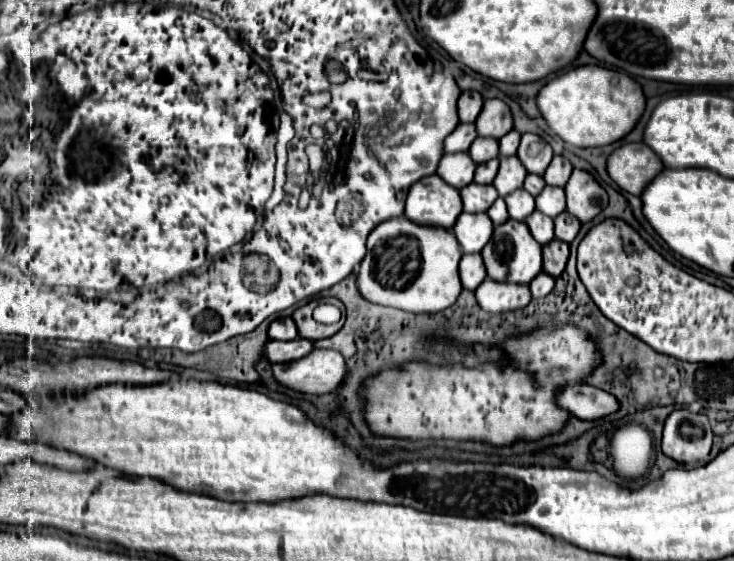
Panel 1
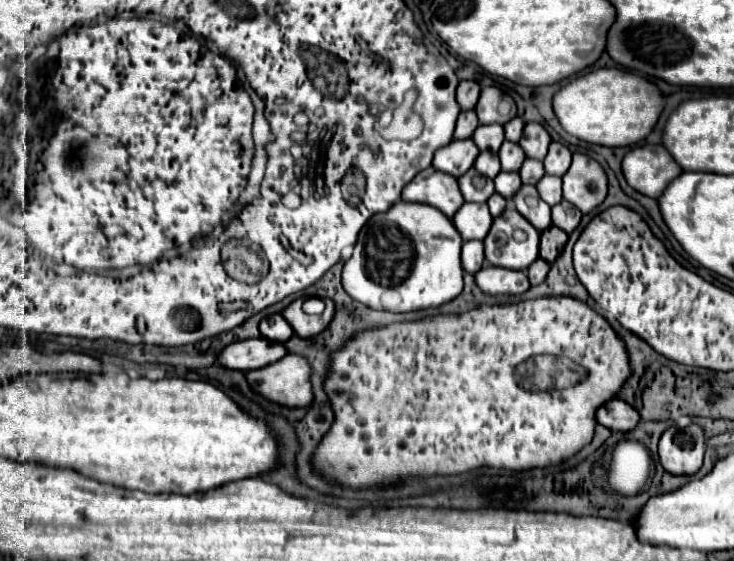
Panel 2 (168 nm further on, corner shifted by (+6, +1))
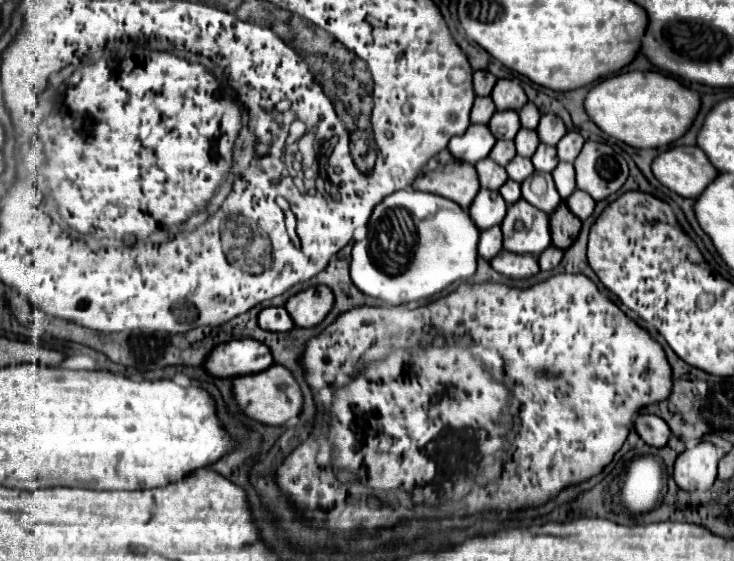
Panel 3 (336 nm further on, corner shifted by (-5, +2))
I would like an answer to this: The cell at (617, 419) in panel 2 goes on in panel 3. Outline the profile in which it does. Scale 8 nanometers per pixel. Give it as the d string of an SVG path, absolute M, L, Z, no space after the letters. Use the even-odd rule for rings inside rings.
M640 414L636 418L636 430L640 434L640 438L648 444L648 446L656 446L656 448L664 448L672 436L668 424L652 414Z

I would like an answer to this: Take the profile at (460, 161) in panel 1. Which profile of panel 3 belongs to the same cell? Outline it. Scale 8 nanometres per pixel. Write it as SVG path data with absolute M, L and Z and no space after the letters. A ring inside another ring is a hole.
M470 124L470 128L462 136L454 136L448 142L448 148L454 158L476 164L490 154L494 144L496 144L496 138L492 136L488 126Z

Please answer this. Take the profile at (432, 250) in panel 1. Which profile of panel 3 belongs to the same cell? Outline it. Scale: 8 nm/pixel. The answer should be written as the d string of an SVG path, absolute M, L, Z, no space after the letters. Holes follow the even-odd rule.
M414 188L386 196L372 212L368 236L354 242L350 276L358 290L388 304L406 304L430 298L454 282L468 280L476 272L478 228L466 210L452 200L424 194Z

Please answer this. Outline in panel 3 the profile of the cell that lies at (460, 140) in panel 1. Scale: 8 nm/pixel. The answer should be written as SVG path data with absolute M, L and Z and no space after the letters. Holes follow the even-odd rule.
M478 96L474 100L474 106L472 106L472 124L488 124L488 120L492 118L492 114L496 112L496 106L492 104L492 98L490 96Z

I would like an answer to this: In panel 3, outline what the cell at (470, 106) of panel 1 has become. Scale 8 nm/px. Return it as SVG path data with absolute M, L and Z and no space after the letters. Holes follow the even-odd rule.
M476 70L474 72L474 92L478 96L488 96L492 92L496 80L498 78L492 72L488 72L488 70Z

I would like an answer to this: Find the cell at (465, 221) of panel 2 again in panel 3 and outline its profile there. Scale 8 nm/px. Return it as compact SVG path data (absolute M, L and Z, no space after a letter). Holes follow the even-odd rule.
M482 188L470 206L470 216L480 230L488 230L496 224L502 224L506 216L506 202L500 192L488 192Z

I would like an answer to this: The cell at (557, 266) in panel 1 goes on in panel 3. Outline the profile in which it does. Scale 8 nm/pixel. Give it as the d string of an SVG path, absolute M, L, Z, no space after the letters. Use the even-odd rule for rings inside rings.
M562 202L556 212L550 214L550 232L552 232L552 244L566 250L580 232L580 218L572 216L570 208L566 208L566 202Z

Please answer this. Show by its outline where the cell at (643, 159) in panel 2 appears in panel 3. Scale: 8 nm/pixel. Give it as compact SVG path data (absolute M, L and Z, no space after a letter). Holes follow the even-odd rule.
M674 146L660 154L652 164L654 176L680 196L696 198L712 180L718 170L698 146Z

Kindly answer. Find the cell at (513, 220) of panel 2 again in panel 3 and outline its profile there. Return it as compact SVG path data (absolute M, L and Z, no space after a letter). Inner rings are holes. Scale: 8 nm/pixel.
M524 198L508 206L500 228L504 234L504 248L510 252L530 252L538 256L544 248L550 246L548 214L540 212ZM516 222L520 222L522 228L516 228Z

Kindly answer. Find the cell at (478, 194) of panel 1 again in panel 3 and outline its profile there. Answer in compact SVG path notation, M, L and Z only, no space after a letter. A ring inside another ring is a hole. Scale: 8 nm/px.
M490 158L480 160L480 164L476 164L476 170L480 176L480 186L488 188L488 190L498 190L508 180L504 166L492 162Z

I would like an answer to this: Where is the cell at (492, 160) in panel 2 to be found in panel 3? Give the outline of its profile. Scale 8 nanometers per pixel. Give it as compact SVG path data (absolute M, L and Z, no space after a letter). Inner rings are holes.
M498 140L490 152L490 158L494 162L498 162L500 166L506 166L512 158L516 156L516 148L514 148L514 140Z

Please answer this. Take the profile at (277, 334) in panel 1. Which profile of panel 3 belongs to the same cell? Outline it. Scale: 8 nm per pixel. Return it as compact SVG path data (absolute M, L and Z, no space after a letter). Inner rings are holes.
M280 306L280 308L264 308L258 314L258 326L268 332L288 332L292 330L294 322L286 312L286 308Z

